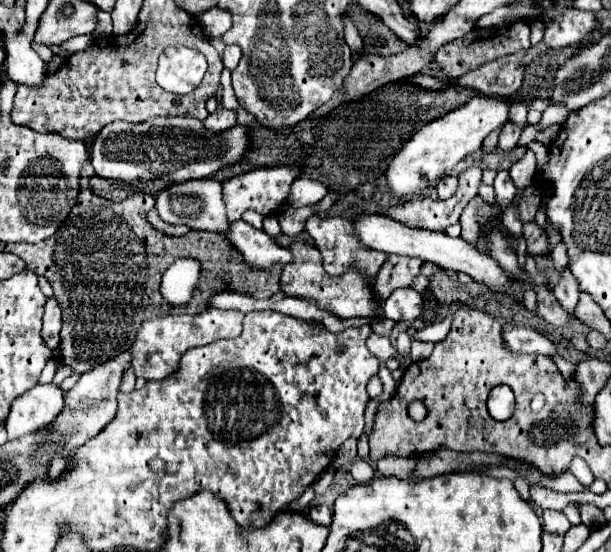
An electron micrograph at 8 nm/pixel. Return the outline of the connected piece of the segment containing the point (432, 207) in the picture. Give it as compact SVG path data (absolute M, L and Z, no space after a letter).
M468 168L472 170L470 172L464 172L460 174L460 184L458 184L458 192L448 198L448 200L432 200L432 198L424 198L424 196L418 196L414 200L408 200L408 202L400 202L398 206L390 206L390 208L384 208L384 210L378 210L378 208L370 208L370 212L382 212L384 216L394 216L394 220L398 220L400 224L406 224L410 228L422 228L422 230L434 230L434 232L444 232L448 226L456 224L462 210L466 208L466 204L478 194L478 186L480 186L480 176L482 176L482 170L480 168Z

